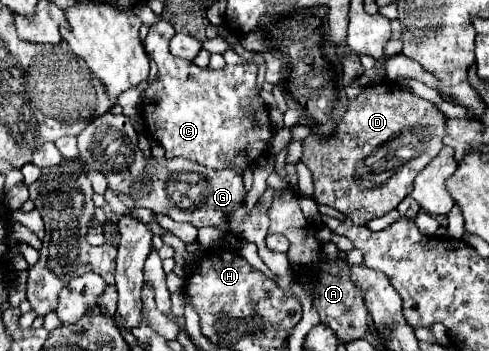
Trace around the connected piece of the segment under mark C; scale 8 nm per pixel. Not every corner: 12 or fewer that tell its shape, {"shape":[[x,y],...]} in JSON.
{"shape":[[161,20],[143,46],[159,72],[141,92],[167,158],[239,174],[271,120],[257,66],[199,68],[169,52]]}

